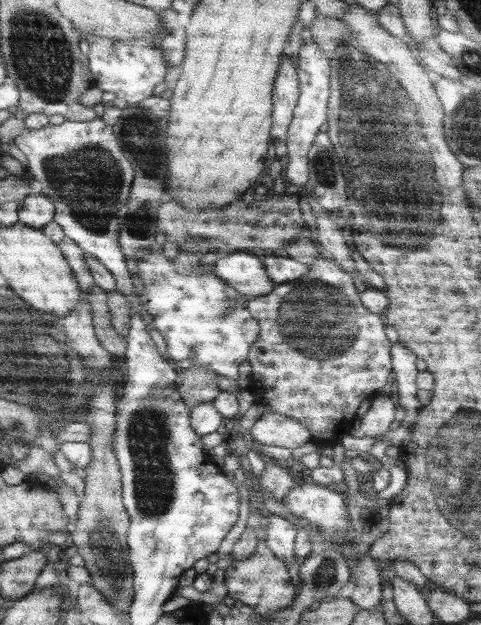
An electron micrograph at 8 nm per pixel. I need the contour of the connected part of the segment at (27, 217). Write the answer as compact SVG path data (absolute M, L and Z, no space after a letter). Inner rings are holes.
M43 194L26 195L18 202L18 222L27 227L42 229L53 221L55 207L52 199Z

